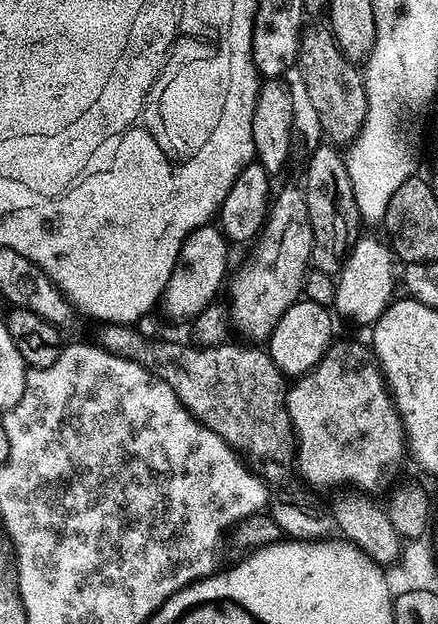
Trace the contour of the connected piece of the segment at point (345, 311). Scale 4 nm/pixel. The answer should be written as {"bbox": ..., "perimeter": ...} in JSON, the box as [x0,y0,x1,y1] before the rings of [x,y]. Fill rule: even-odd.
{"bbox":[333,239,394,327],"perimeter":[[[362,239],[357,244],[355,242],[336,281],[333,301],[335,312],[365,327],[375,324],[391,304],[394,295],[392,261],[394,262],[393,254],[385,242],[380,243],[376,239]]]}

